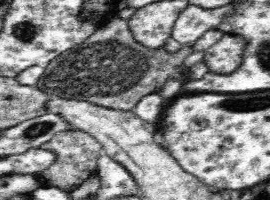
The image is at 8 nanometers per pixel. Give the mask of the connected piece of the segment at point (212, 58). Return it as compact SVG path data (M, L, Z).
M223 33L222 38L205 51L203 62L210 72L230 74L242 64L246 41L238 35Z

